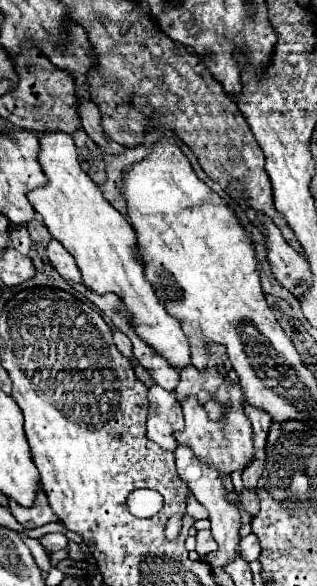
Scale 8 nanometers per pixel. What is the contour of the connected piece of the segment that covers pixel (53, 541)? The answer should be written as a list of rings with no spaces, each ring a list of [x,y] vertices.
[[[52,533],[52,535],[40,537],[40,545],[42,545],[48,553],[56,553],[56,551],[68,547],[68,539],[66,539],[64,533]]]

